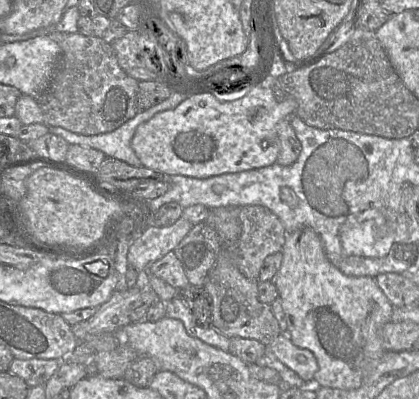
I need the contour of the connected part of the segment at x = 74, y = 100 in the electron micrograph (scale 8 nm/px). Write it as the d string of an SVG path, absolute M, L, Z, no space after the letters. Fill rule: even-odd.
M51 31L48 36L59 45L61 49L61 57L57 69L55 71L55 74L47 90L41 96L33 97L37 100L43 111L45 125L62 127L68 131L82 135L98 135L102 133L111 132L117 129L118 127L120 127L126 121L133 118L138 113L137 90L139 86L139 81L126 74L125 71L120 67L116 53L111 44L107 43L103 38L95 36L84 36L78 32L73 34L73 33Z

